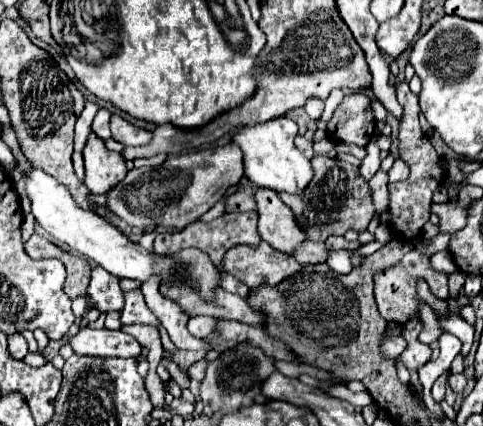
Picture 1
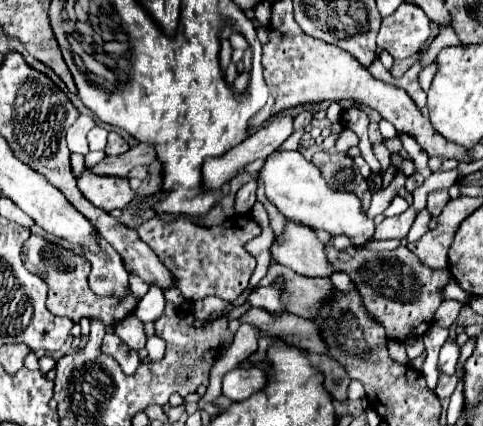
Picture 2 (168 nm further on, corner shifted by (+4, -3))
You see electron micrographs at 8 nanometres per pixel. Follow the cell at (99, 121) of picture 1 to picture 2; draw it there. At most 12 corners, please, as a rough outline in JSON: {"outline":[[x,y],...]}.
{"outline":[[94,126],[88,132],[90,150],[106,148],[106,128]]}

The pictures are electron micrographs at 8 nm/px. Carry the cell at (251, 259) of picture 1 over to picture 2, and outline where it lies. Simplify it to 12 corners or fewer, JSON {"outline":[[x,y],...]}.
{"outline":[[270,262],[260,286],[282,276],[286,312],[314,318],[332,292],[330,278],[310,278]]}

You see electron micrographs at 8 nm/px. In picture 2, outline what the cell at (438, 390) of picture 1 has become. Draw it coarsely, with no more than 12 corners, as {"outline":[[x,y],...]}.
{"outline":[[454,336],[446,340],[438,358],[438,372],[456,374],[460,348]]}

